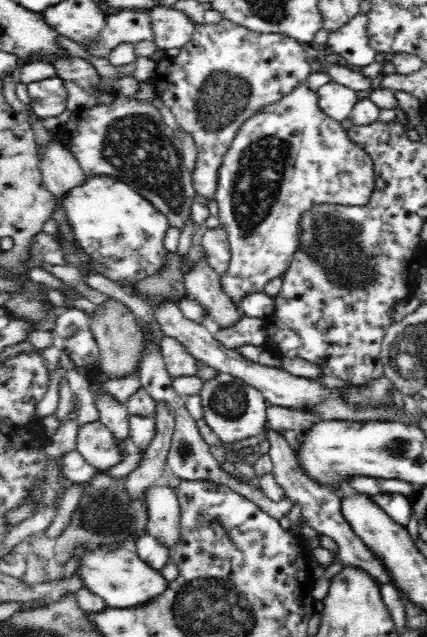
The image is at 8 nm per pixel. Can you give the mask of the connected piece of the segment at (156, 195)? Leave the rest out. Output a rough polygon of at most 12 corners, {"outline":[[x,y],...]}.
{"outline":[[134,77],[70,116],[62,142],[183,229],[195,202],[182,141]]}

